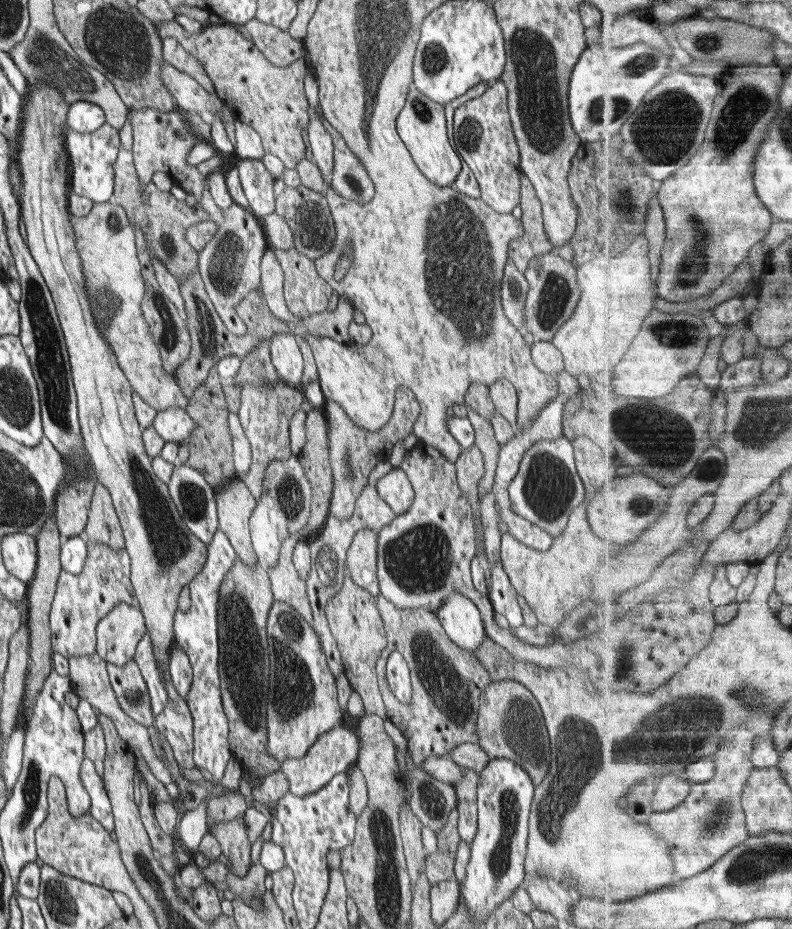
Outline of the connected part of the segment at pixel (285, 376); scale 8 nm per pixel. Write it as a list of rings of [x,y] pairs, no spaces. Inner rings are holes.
[[[290,333],[272,336],[270,353],[280,379],[290,386],[299,387],[303,378],[304,362],[296,336]]]

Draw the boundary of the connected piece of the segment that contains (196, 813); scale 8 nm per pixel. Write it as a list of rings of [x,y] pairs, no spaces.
[[[212,795],[205,797],[203,801],[193,810],[182,811],[175,833],[177,834],[184,849],[196,860],[199,858],[198,847],[204,834],[209,833],[205,800],[213,798]]]

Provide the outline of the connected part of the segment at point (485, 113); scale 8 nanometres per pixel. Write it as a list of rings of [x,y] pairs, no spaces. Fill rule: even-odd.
[[[501,79],[486,89],[478,98],[459,106],[453,116],[450,142],[467,162],[478,181],[481,196],[489,208],[509,214],[521,204],[521,156],[508,110],[506,85]]]

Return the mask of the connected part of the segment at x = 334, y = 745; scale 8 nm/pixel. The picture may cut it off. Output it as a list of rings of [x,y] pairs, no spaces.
[[[341,724],[321,734],[318,740],[300,758],[287,758],[281,762],[289,782],[289,791],[297,797],[303,797],[326,786],[335,774],[347,773],[356,764],[360,746],[358,732],[354,732]]]

